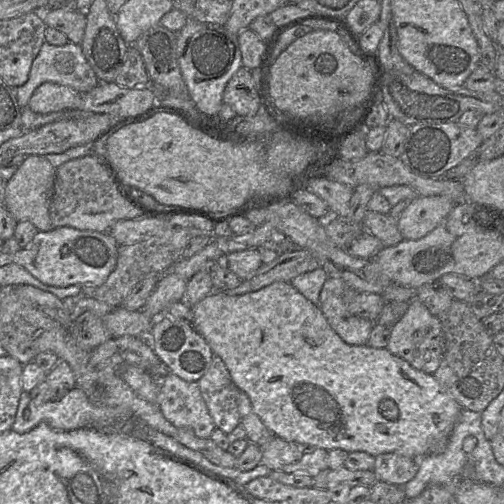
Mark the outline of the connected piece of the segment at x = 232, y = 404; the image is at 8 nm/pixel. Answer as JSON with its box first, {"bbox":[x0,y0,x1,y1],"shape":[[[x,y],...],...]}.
{"bbox":[198,355,239,433],"shape":[[[213,355],[208,371],[198,380],[201,395],[217,428],[230,433],[239,423],[239,389],[219,356]]]}

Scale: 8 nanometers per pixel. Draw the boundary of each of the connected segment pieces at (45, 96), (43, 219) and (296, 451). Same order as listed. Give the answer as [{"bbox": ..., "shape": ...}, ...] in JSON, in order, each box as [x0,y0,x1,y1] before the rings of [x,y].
[{"bbox":[27,82,79,114],"shape":[[[45,82],[34,91],[27,106],[38,114],[78,109],[79,97],[79,92],[67,86]]]},{"bbox":[4,155,56,231],"shape":[[[28,155],[14,175],[6,182],[4,206],[16,221],[29,221],[38,231],[54,229],[49,206],[54,193],[56,168],[43,155]]]},{"bbox":[260,436,328,476],"shape":[[[272,436],[260,446],[261,463],[270,470],[286,473],[305,473],[317,476],[328,467],[328,451],[315,446],[285,441]]]}]

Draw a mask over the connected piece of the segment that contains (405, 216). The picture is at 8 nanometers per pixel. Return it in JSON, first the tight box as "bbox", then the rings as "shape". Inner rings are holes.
{"bbox":[397,196,455,240],"shape":[[[416,196],[402,211],[397,226],[404,239],[418,240],[435,229],[455,202],[445,196]]]}

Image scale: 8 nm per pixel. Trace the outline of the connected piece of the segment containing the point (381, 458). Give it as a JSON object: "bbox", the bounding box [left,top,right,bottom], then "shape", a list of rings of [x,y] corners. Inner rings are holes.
{"bbox":[373,453,418,486],"shape":[[[382,453],[375,457],[373,472],[377,481],[403,486],[418,471],[418,460],[397,453]]]}

